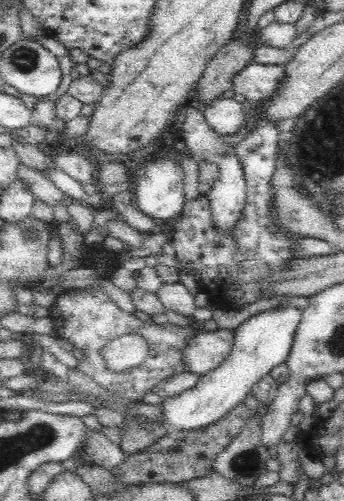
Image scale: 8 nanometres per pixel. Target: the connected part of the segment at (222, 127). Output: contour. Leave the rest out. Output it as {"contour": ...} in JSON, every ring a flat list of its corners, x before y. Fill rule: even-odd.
{"contour":[[218,98,208,104,203,111,208,125,220,135,236,135,243,128,244,104,234,98]]}

